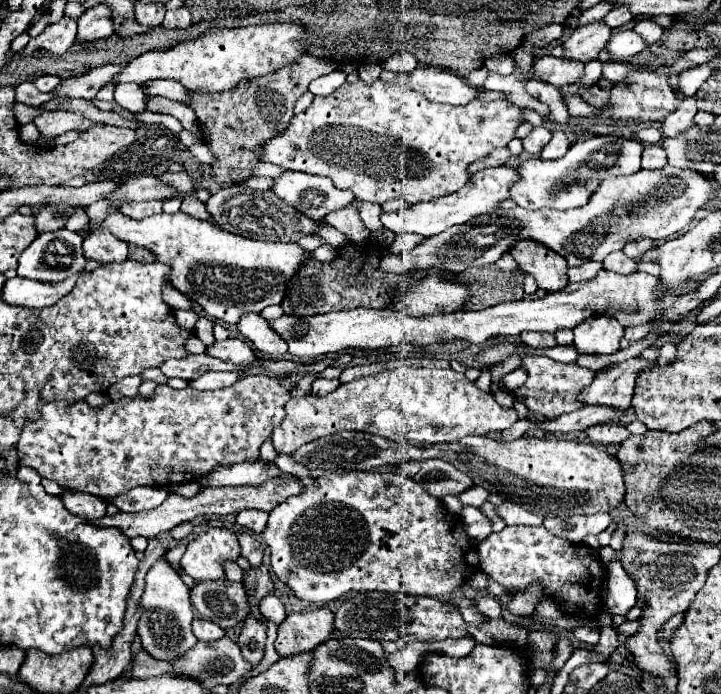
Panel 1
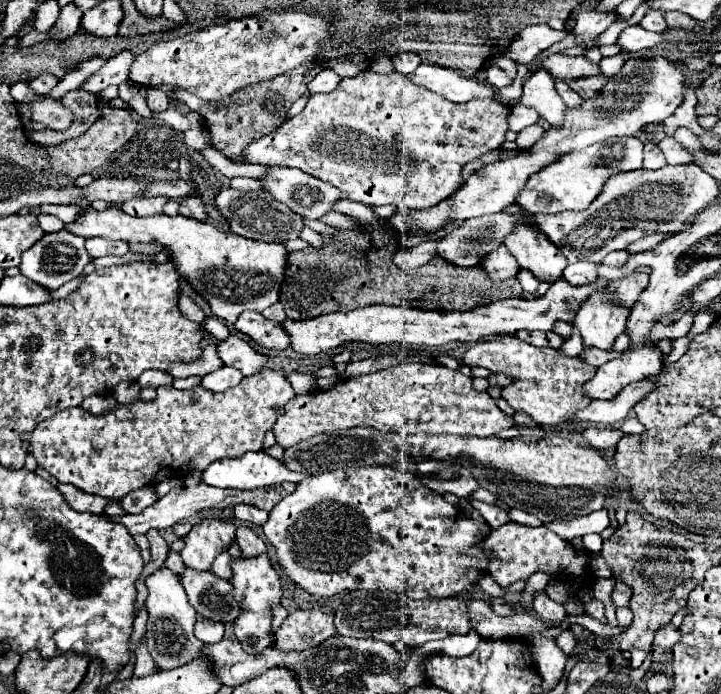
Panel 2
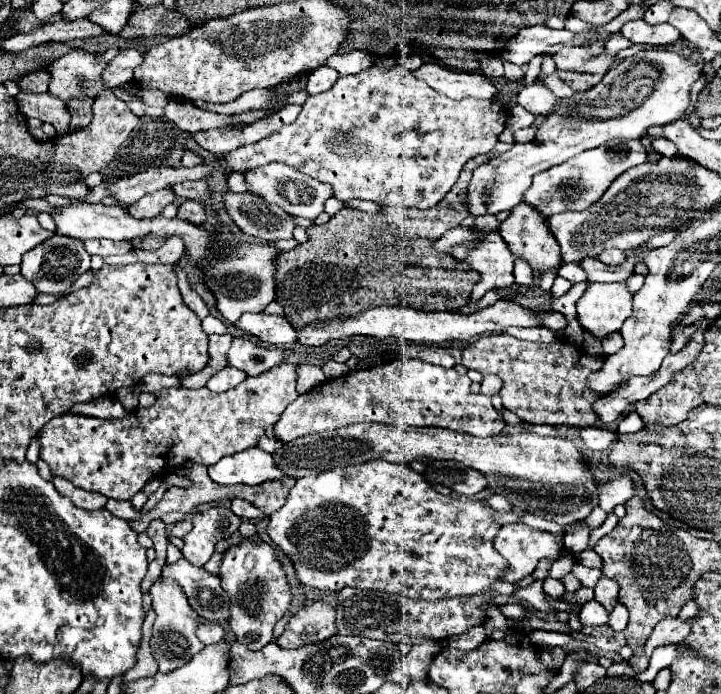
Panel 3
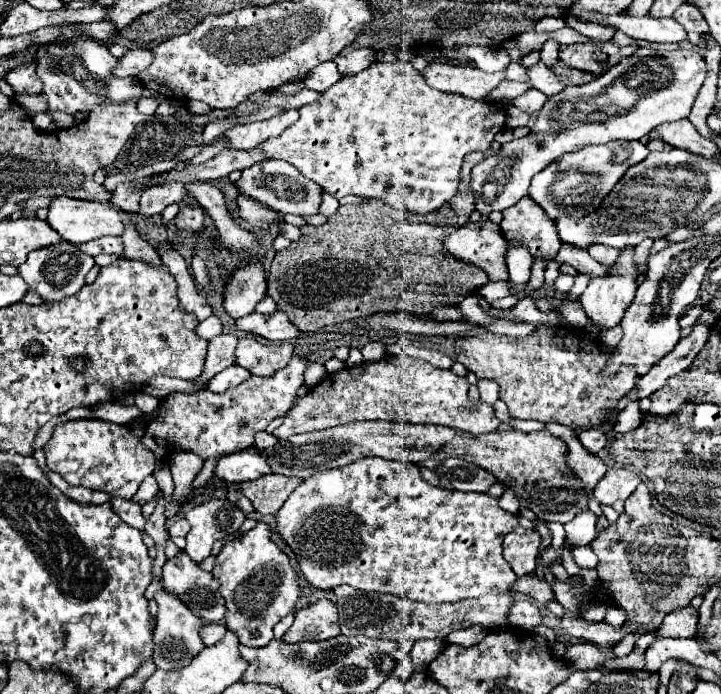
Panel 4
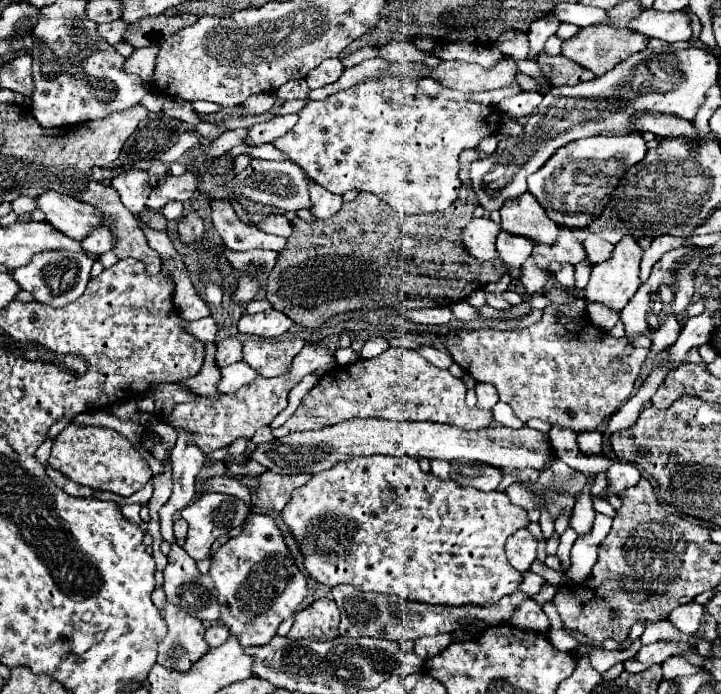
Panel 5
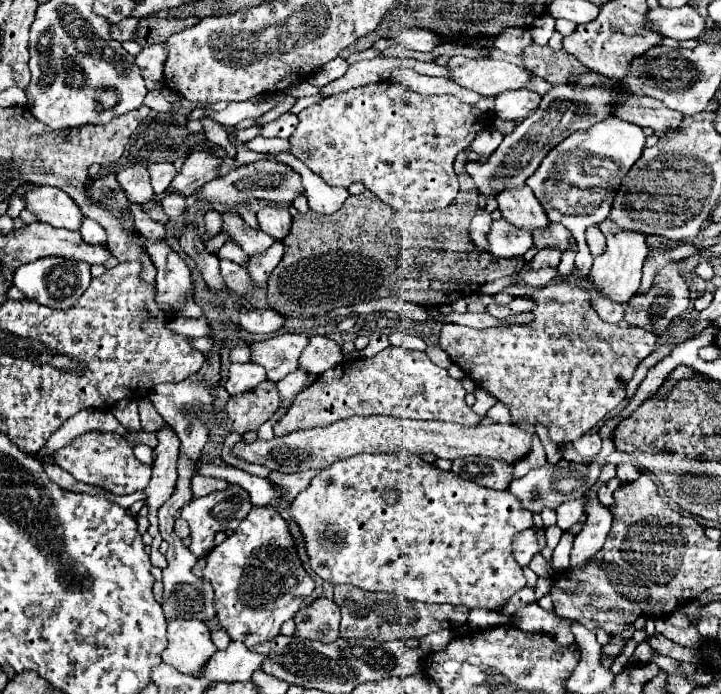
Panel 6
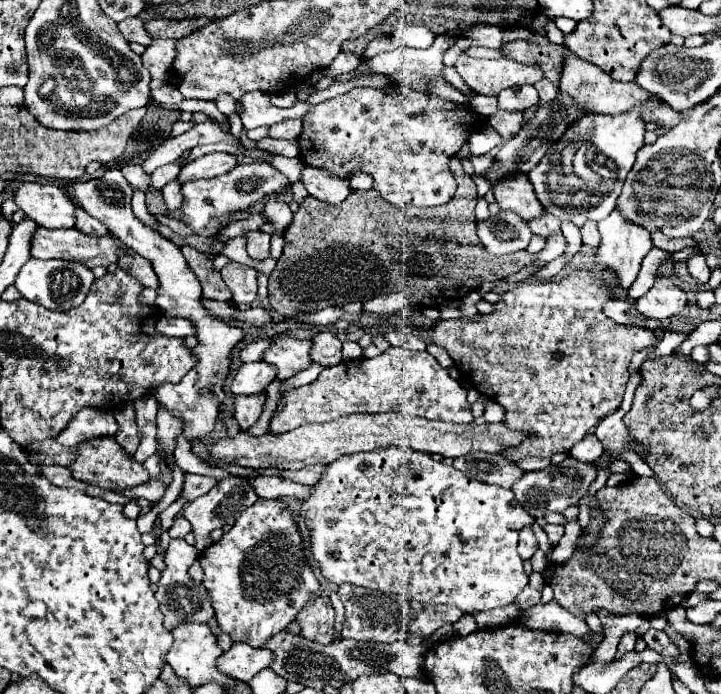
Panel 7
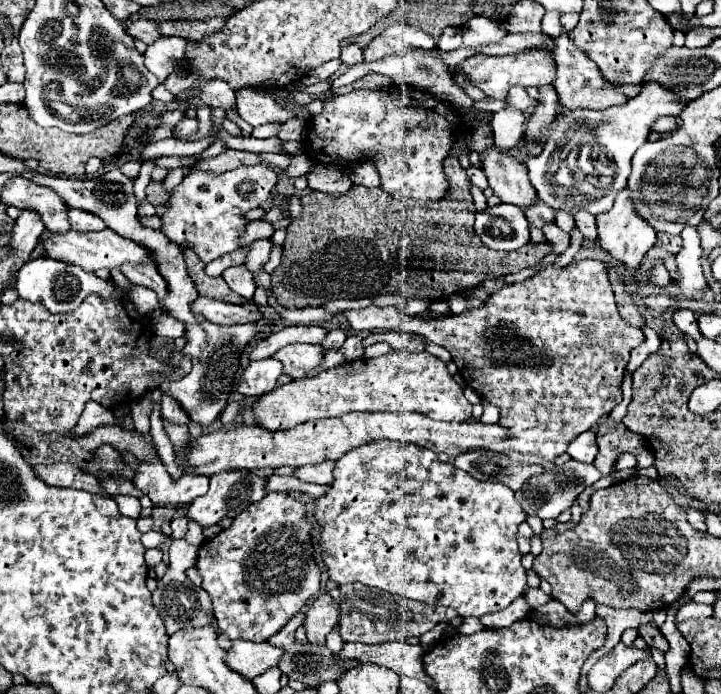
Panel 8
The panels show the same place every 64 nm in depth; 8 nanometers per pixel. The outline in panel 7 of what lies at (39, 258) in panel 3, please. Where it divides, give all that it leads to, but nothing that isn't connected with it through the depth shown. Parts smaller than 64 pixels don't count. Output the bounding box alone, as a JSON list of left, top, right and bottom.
[16,258,96,311]

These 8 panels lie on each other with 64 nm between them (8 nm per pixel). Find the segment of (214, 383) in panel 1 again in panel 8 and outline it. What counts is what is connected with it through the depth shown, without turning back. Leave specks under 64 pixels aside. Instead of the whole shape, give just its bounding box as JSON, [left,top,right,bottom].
[238,358,282,396]

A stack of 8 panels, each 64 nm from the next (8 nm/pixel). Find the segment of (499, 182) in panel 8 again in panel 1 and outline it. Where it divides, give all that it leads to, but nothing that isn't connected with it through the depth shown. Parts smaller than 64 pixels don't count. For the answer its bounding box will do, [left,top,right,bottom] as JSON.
[510,240,568,292]

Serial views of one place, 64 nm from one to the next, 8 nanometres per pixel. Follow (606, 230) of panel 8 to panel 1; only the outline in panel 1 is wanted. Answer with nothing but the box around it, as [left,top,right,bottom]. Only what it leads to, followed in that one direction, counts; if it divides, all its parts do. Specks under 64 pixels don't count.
[574,316,624,354]

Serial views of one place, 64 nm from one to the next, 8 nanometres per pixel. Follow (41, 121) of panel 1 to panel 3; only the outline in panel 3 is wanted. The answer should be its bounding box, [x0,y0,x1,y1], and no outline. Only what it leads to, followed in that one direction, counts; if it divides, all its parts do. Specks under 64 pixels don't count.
[16,94,70,134]

